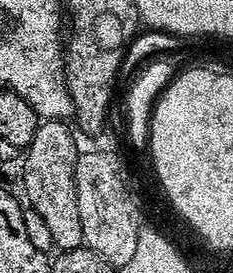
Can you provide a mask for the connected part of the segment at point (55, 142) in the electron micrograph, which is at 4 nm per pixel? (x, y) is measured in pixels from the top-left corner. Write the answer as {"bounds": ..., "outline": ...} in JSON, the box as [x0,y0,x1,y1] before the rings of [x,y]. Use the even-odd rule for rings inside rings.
{"bounds":[22,119,84,251],"outline":[[[47,119],[39,122],[36,133],[32,137],[30,146],[25,148],[22,165],[22,187],[26,190],[25,202],[29,210],[40,213],[40,217],[48,224],[48,230],[52,232],[52,241],[58,251],[71,251],[83,246],[82,238],[84,229],[80,229],[80,205],[76,201],[76,161],[80,154],[80,147],[74,144],[75,132],[66,128],[67,124],[60,119]]]}

